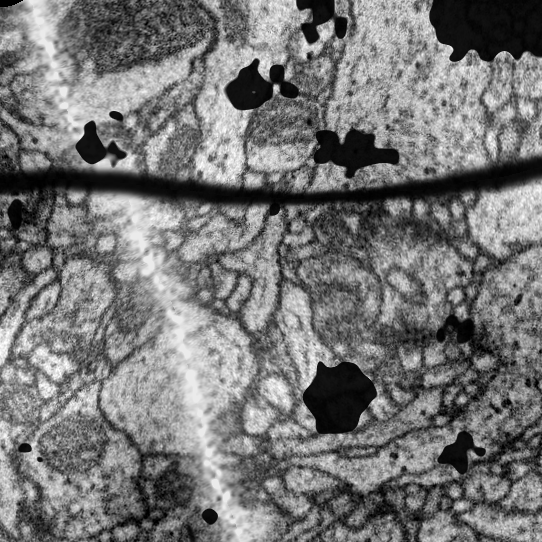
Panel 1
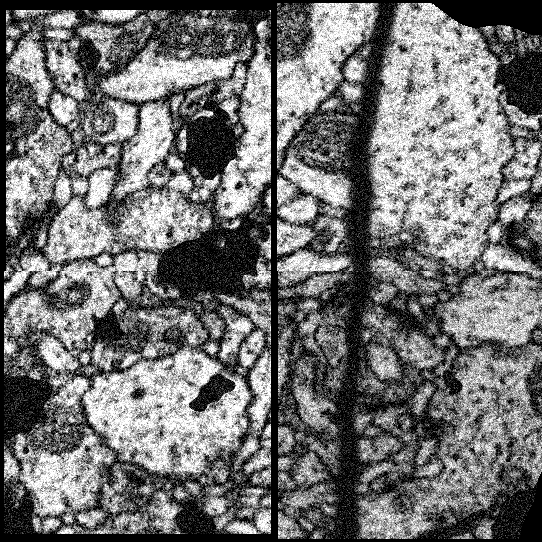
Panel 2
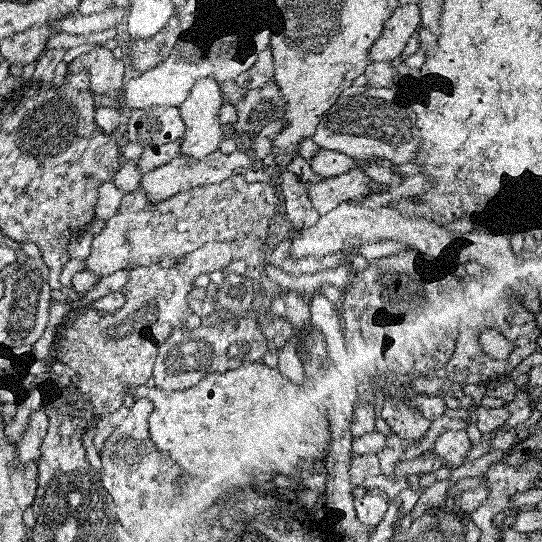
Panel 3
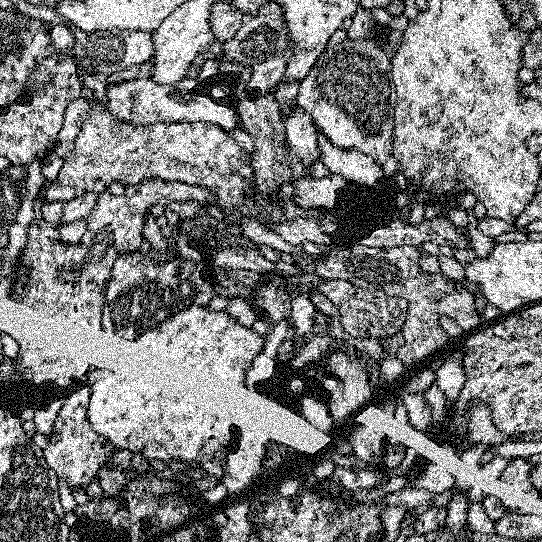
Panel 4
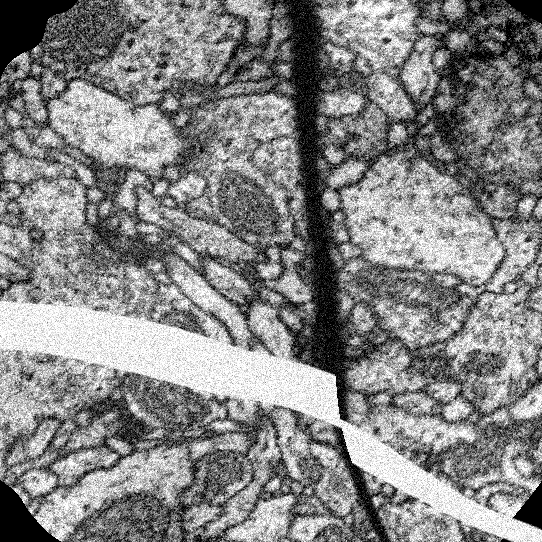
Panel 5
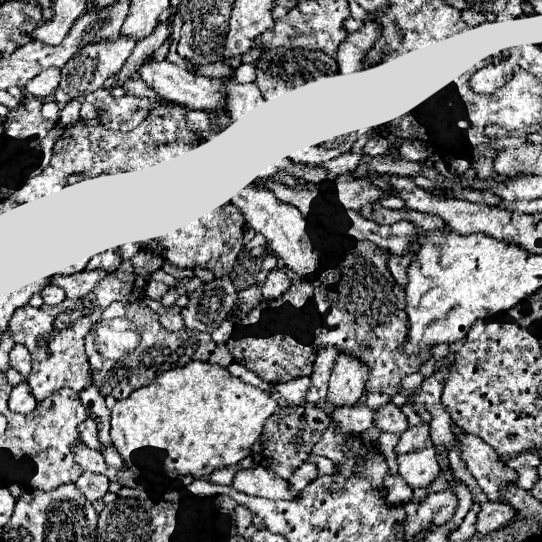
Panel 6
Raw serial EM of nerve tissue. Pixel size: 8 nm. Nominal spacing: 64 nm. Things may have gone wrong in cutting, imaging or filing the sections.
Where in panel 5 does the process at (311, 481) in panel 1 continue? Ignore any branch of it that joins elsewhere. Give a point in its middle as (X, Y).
(386, 91)

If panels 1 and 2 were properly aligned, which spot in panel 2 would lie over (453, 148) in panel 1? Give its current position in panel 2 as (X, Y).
(457, 202)

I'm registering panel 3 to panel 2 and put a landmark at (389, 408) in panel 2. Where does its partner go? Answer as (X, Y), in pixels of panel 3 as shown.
(499, 380)

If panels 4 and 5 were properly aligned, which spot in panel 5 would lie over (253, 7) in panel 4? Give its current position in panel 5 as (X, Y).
(219, 500)

